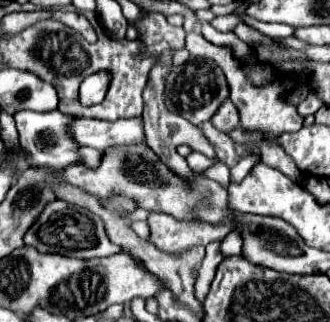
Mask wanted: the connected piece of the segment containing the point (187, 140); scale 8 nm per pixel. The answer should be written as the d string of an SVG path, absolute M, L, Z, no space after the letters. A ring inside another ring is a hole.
M173 49L169 51L163 51L159 55L159 63L153 67L151 75L149 75L149 87L145 89L145 111L143 111L143 127L145 127L145 137L147 137L147 143L149 147L153 147L153 151L157 151L157 155L161 155L161 161L165 161L169 165L171 171L177 171L177 175L181 177L189 177L193 171L189 169L185 157L181 157L177 153L177 147L181 143L189 145L193 151L199 151L199 153L205 153L207 157L215 157L215 151L213 147L209 145L209 141L201 135L201 129L191 125L189 121L181 119L181 115L173 115L167 111L165 103L163 103L163 89L165 89L165 83L163 83L163 77L173 69L173 63L171 63L171 55L173 55Z

